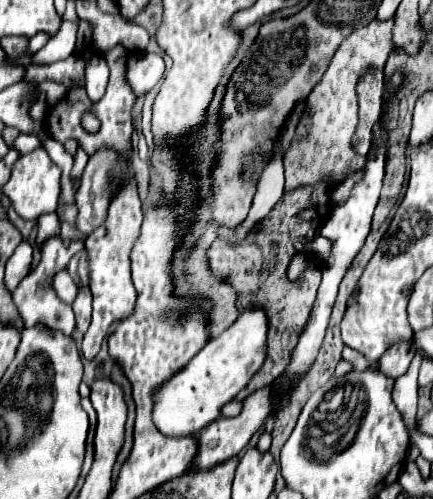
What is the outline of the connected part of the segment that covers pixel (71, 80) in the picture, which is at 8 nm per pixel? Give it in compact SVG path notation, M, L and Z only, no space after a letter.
M73 53L71 57L51 63L51 65L29 65L25 79L33 79L33 81L51 79L51 81L59 81L71 89L71 87L85 85L81 81L83 75L85 75L85 59L77 53Z

